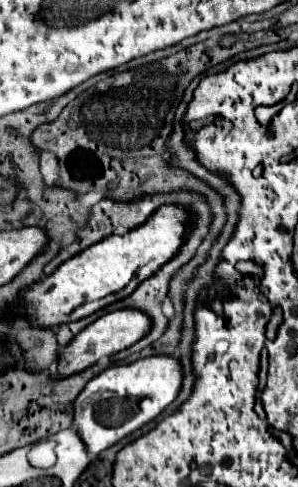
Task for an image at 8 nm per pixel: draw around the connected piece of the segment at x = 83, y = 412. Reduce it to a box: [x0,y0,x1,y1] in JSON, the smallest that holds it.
[73,356,181,456]

